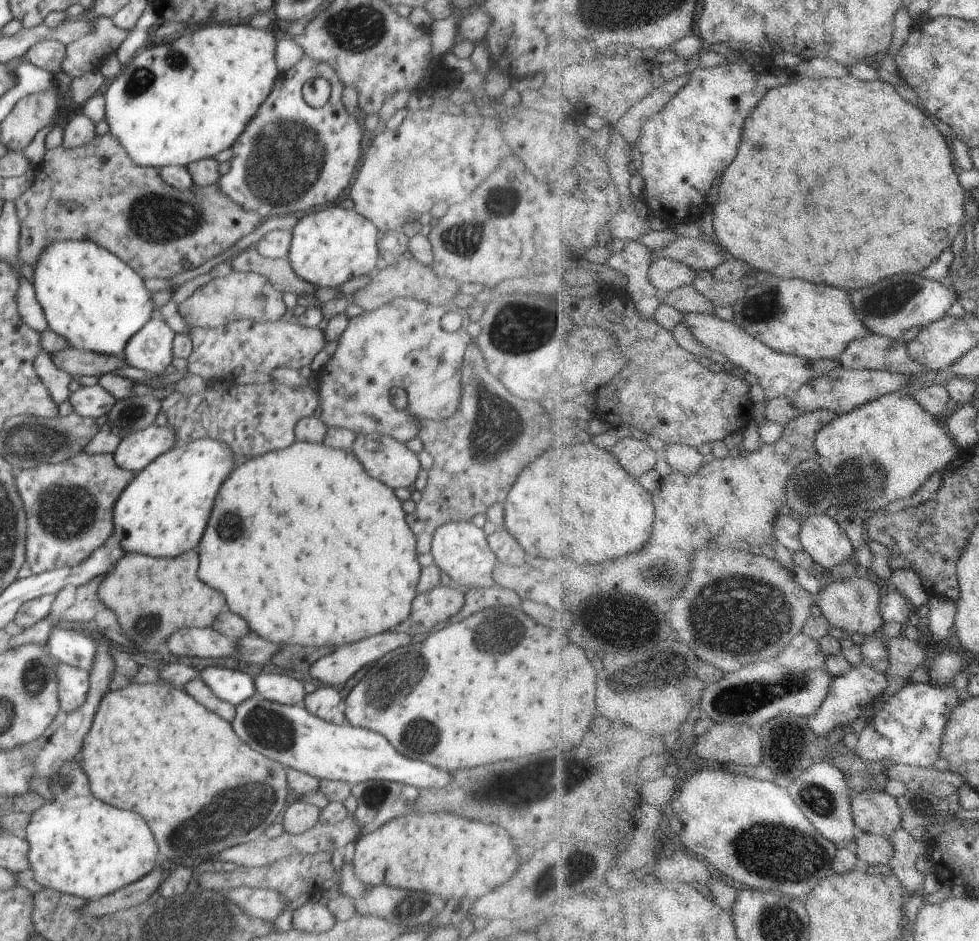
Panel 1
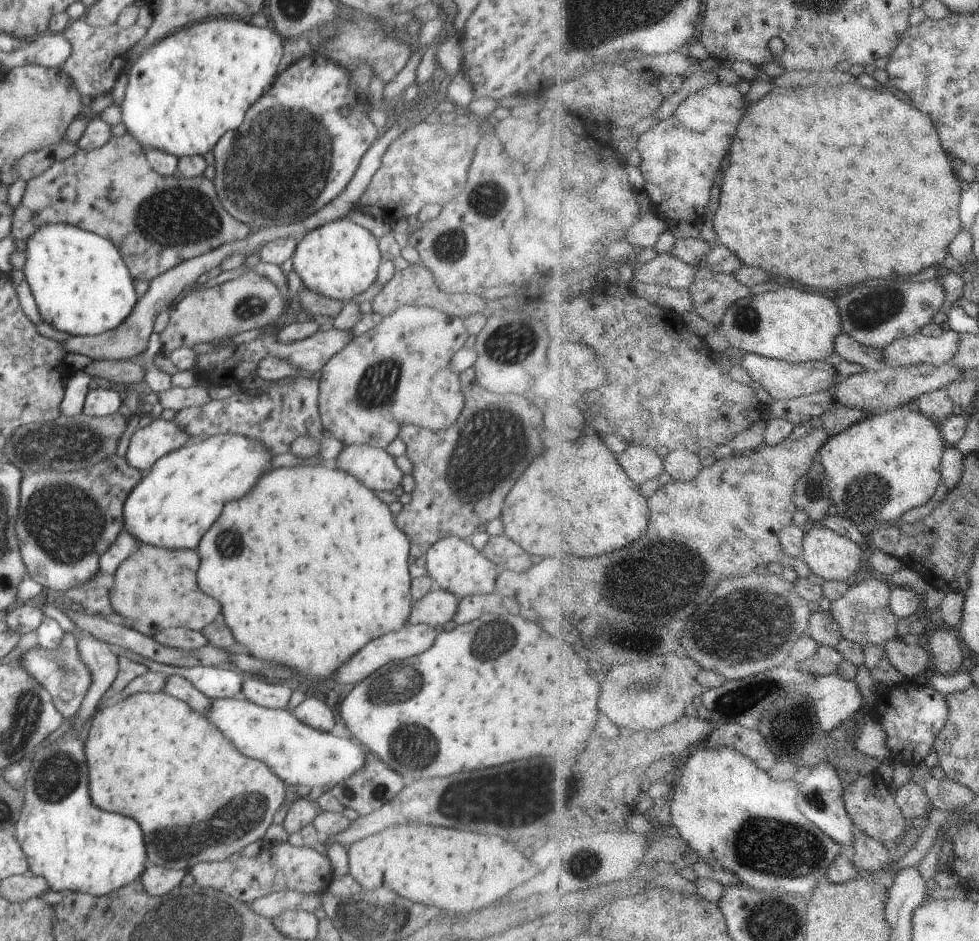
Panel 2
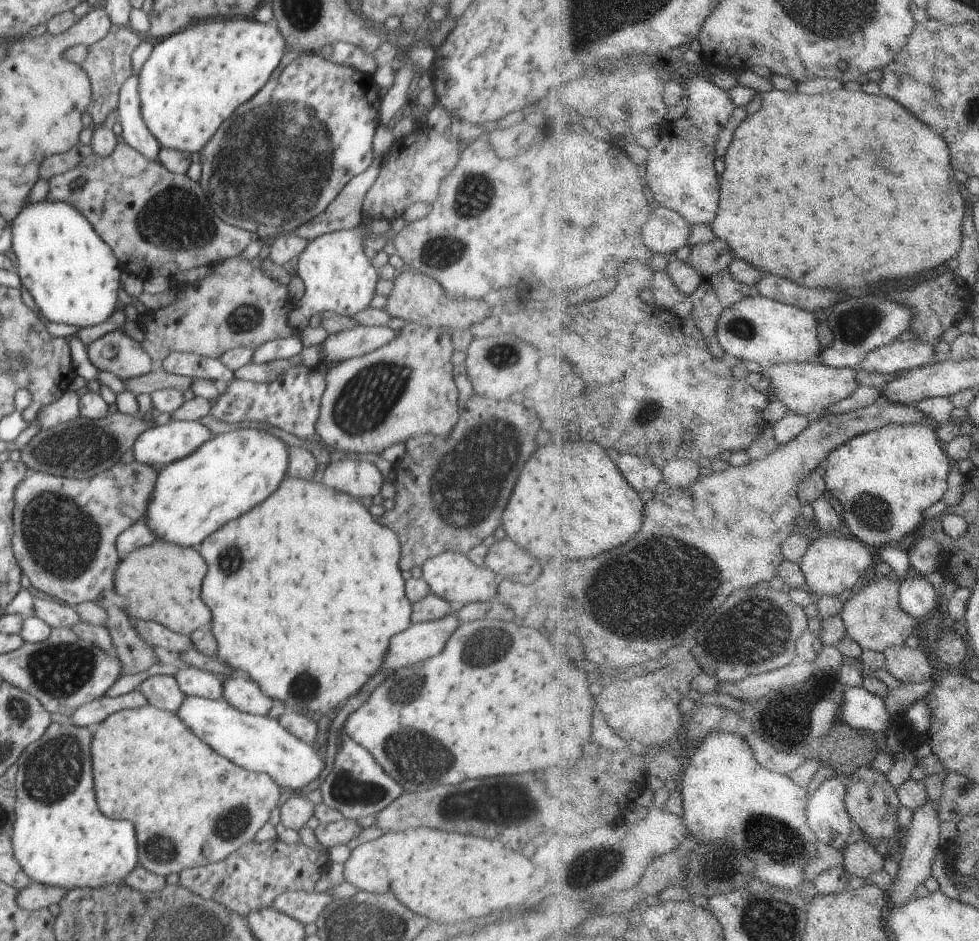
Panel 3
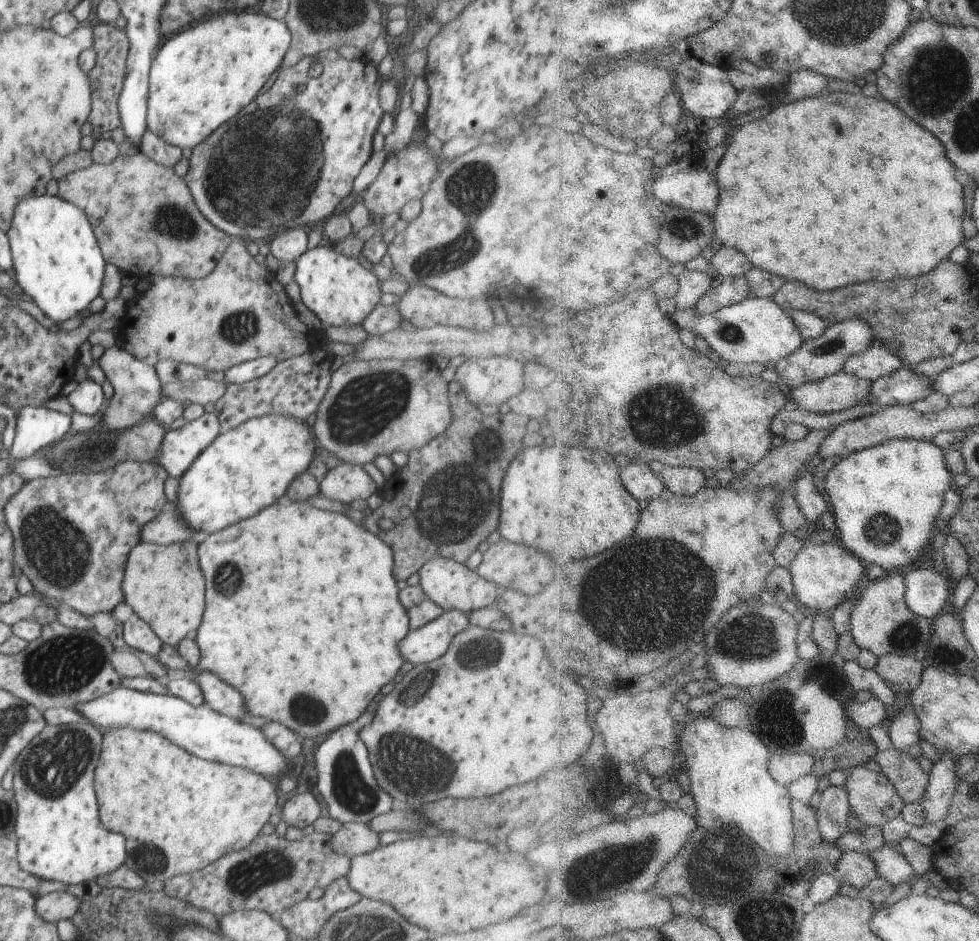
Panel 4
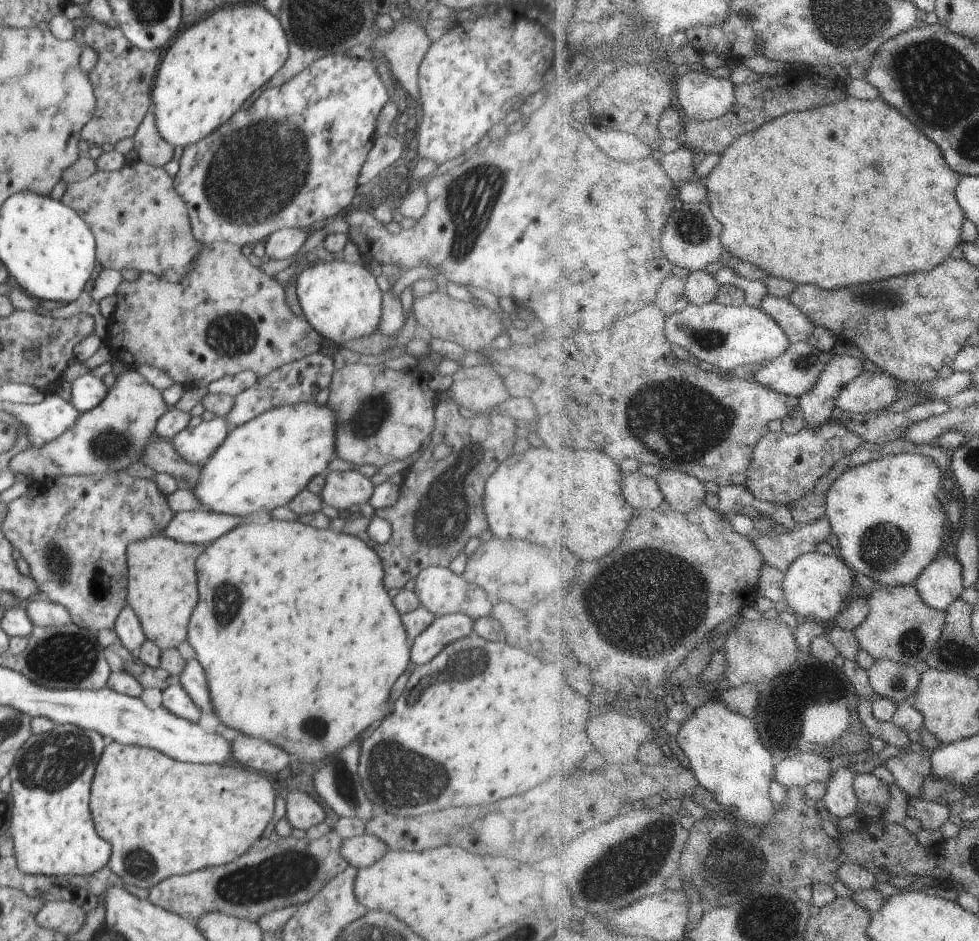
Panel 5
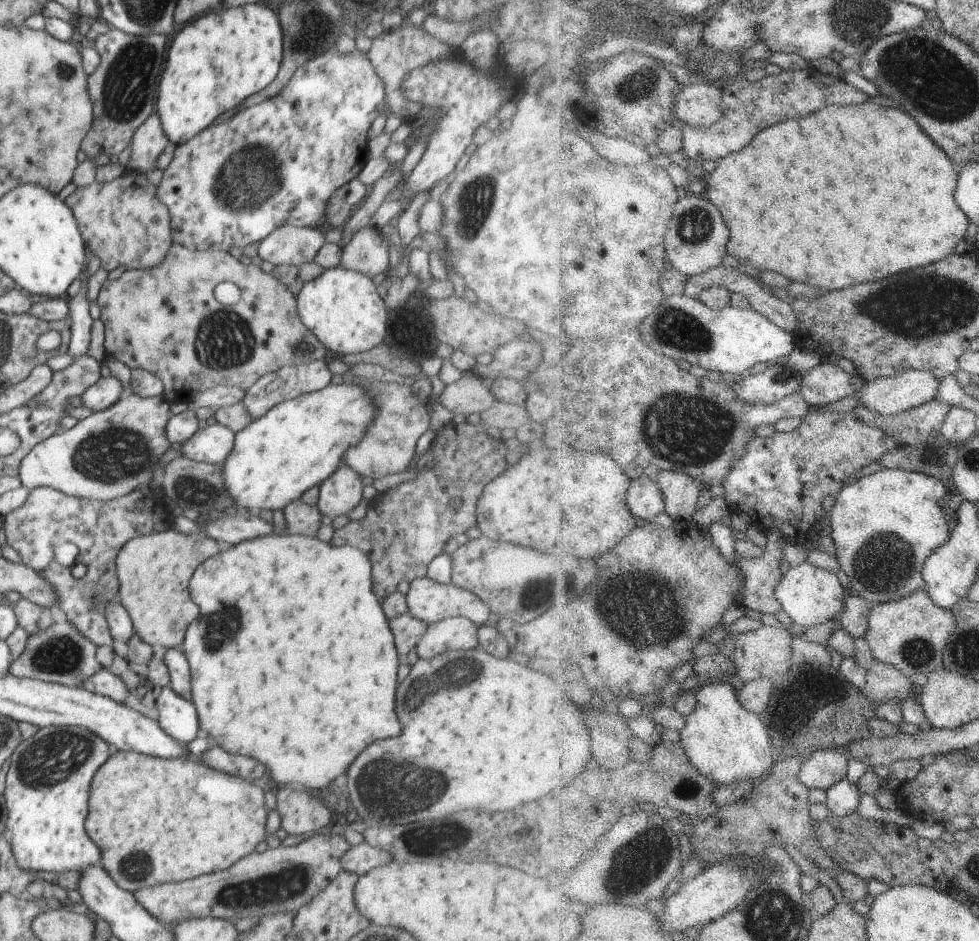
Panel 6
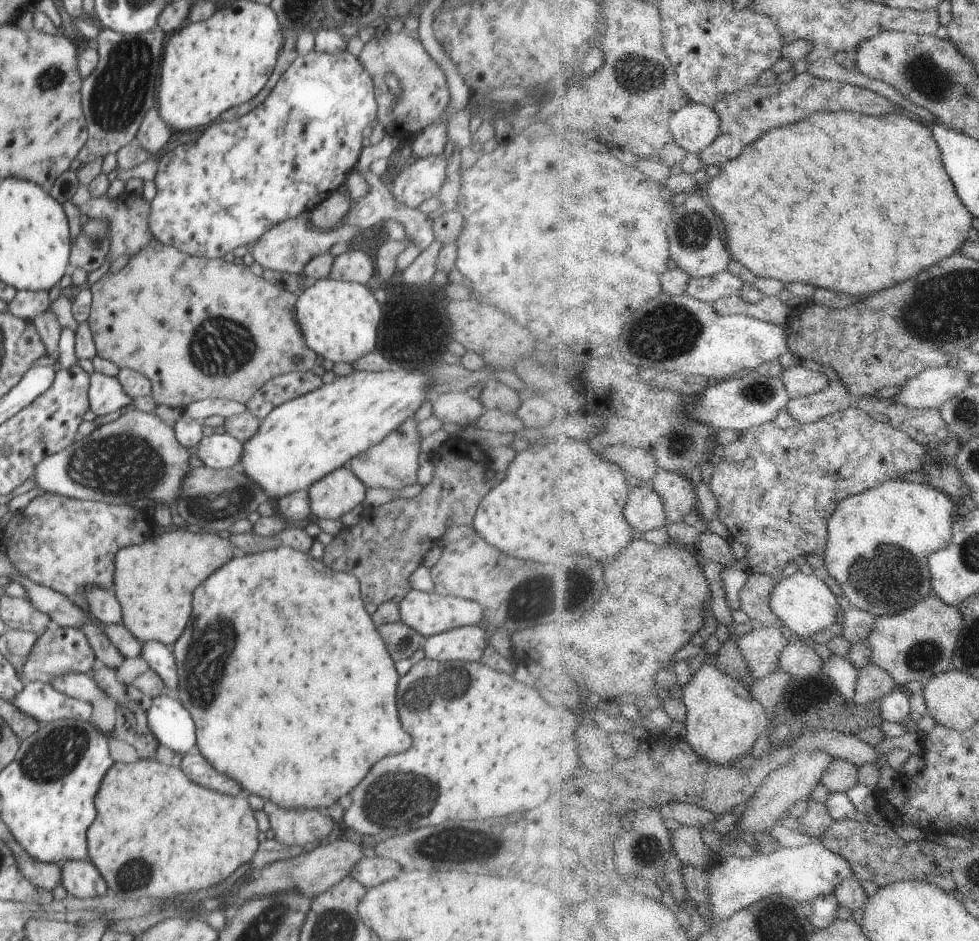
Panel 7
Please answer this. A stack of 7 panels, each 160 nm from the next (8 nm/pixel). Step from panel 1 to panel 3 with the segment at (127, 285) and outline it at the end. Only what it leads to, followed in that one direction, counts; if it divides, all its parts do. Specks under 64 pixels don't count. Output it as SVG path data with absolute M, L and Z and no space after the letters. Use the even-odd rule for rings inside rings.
M36 201L24 207L11 225L12 258L26 298L48 322L80 328L103 323L118 307L118 284L121 267L113 250L94 230L91 222L75 207L64 201Z

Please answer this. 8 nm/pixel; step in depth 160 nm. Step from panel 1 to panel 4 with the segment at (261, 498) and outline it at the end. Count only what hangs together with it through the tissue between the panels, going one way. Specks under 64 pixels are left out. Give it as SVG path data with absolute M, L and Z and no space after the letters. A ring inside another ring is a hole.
M283 497L250 518L202 537L197 553L201 571L203 574L206 572L206 610L195 636L201 654L197 670L210 671L239 691L247 703L250 716L280 723L302 738L318 738L354 722L364 714L371 702L391 686L394 676L406 662L398 650L401 641L410 633L409 614L400 602L397 579L393 577L393 550L378 535L368 532L361 524L354 524L346 515L314 508L307 501L300 504Z

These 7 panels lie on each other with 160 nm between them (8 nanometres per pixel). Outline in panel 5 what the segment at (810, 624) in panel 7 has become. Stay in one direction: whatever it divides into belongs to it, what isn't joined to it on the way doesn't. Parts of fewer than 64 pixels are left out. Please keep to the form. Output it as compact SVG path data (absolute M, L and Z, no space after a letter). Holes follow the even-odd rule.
M820 552L810 553L796 560L792 568L787 572L783 588L785 598L794 614L802 620L815 620L816 618L820 618L822 621L833 620L836 622L840 613L854 597L854 575L854 571L842 558L838 559L834 554L827 556L820 554Z

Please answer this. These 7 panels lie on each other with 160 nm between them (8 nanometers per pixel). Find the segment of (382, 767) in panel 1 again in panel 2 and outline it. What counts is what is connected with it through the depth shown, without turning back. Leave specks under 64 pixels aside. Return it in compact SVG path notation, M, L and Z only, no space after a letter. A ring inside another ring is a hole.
M244 696L227 699L214 699L211 707L209 708L209 711L207 714L204 714L204 716L206 716L206 718L210 721L210 724L213 724L215 727L217 727L217 729L220 730L220 732L227 739L229 739L229 741L236 747L236 750L240 752L240 754L243 754L248 758L263 762L276 776L278 776L278 778L281 778L286 785L294 786L301 791L314 788L314 786L323 786L325 788L328 786L332 789L336 784L346 783L346 780L350 775L358 774L357 770L360 767L363 767L365 761L365 752L368 751L366 748L364 748L364 746L360 745L353 738L344 738L344 736L339 738L338 736L333 736L330 733L310 728L303 722L300 722L300 720L298 720L291 711L287 711L285 709L271 709L268 707L261 707L257 704L254 704L252 701L248 701L246 698L244 698Z

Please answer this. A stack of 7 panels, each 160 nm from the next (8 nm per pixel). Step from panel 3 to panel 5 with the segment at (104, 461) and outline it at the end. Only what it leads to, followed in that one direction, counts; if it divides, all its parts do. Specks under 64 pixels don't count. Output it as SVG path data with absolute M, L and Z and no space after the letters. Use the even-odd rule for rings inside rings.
M155 436L155 438L150 440L147 444L147 449L145 450L145 455L141 462L155 470L156 475L164 473L170 475L177 482L178 489L186 489L194 493L194 490L199 483L202 465L192 464L185 461L173 447L171 440Z

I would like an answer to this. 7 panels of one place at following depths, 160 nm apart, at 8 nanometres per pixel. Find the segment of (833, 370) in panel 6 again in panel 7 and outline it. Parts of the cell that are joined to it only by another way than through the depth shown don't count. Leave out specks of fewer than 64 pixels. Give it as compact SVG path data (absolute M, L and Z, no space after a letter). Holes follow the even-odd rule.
M802 365L785 369L782 374L792 400L809 397L832 384L826 373L812 371Z

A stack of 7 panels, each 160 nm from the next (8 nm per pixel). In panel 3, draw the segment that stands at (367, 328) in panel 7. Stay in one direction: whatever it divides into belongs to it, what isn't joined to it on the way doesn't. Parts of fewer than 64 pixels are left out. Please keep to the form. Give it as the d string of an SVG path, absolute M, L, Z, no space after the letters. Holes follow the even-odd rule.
M362 230L336 231L309 241L299 254L297 276L304 283L304 295L294 304L289 314L289 325L301 332L309 323L313 314L336 312L340 316L354 317L369 307L376 294L378 272L365 256L362 246Z

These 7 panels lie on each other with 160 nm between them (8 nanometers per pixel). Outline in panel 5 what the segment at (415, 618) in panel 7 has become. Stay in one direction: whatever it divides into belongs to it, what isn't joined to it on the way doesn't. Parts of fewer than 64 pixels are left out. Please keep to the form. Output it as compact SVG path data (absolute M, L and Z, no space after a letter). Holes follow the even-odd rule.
M441 566L425 567L416 575L415 591L421 606L434 616L464 613L473 619L491 615L494 605L486 592L474 583L468 582L461 574L454 574L449 568Z

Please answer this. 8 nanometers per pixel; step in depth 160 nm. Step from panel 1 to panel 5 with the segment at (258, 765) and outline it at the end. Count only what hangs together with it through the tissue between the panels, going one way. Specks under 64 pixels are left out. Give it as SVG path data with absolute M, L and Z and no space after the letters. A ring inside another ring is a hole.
M116 741L105 746L103 752L92 780L90 810L98 836L111 846L107 866L124 884L151 889L160 881L176 875L227 865L262 838L274 816L276 794L272 784L244 766L235 763L184 764L157 750Z

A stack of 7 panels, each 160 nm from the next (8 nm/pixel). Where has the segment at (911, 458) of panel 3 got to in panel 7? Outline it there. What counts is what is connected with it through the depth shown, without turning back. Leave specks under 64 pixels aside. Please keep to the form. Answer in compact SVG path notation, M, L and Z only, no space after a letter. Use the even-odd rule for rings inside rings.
M917 479L890 481L847 498L830 521L824 565L841 585L846 602L878 617L900 615L924 602L934 592L930 559L954 542L956 503L944 491Z

